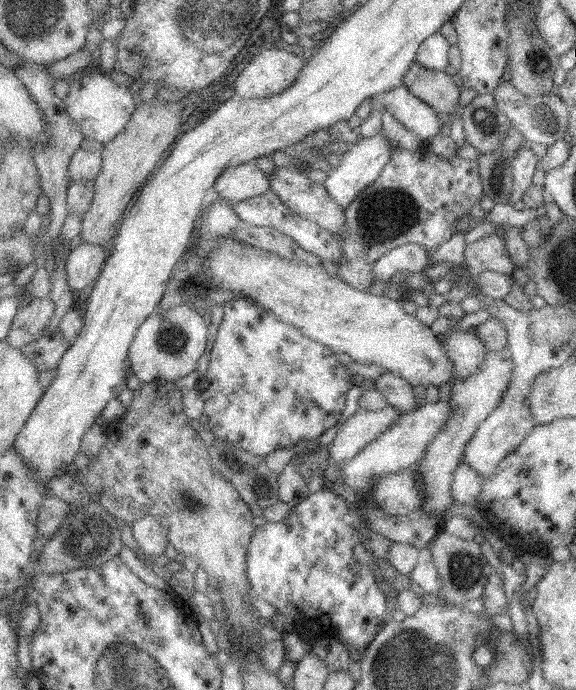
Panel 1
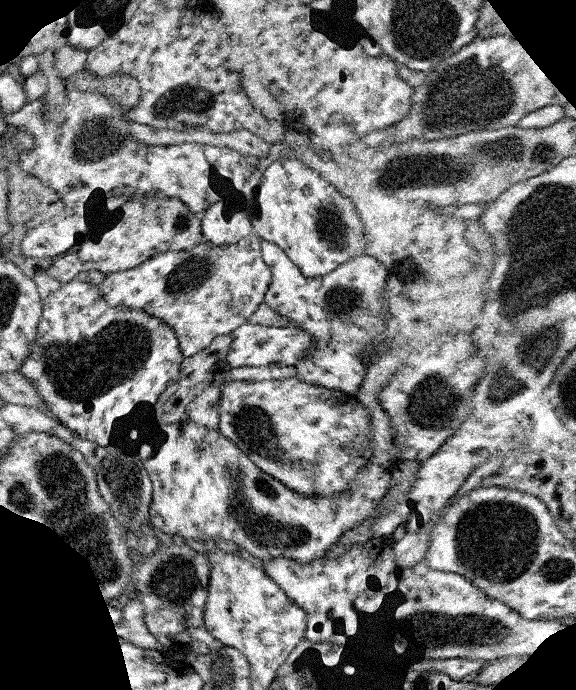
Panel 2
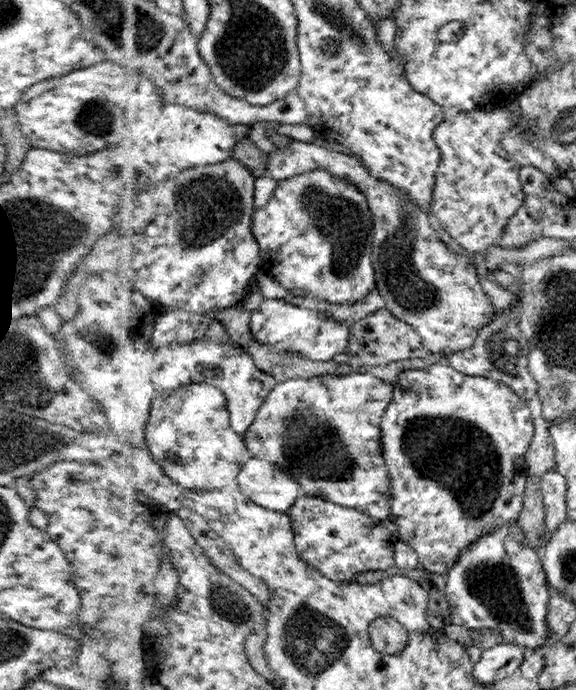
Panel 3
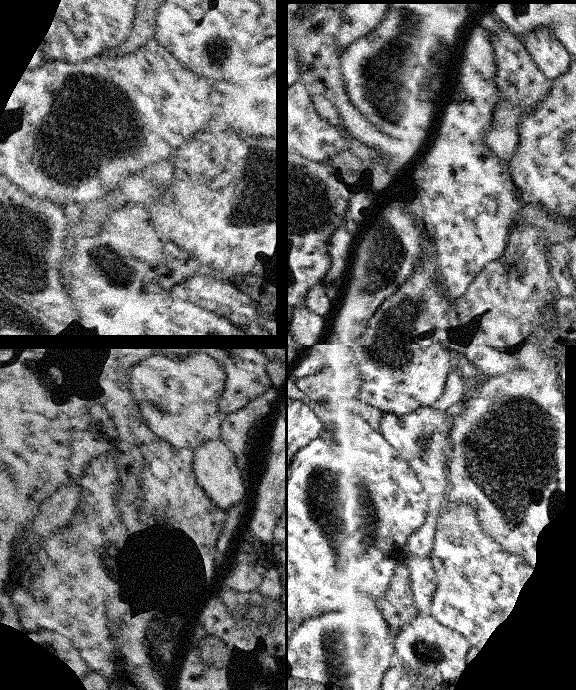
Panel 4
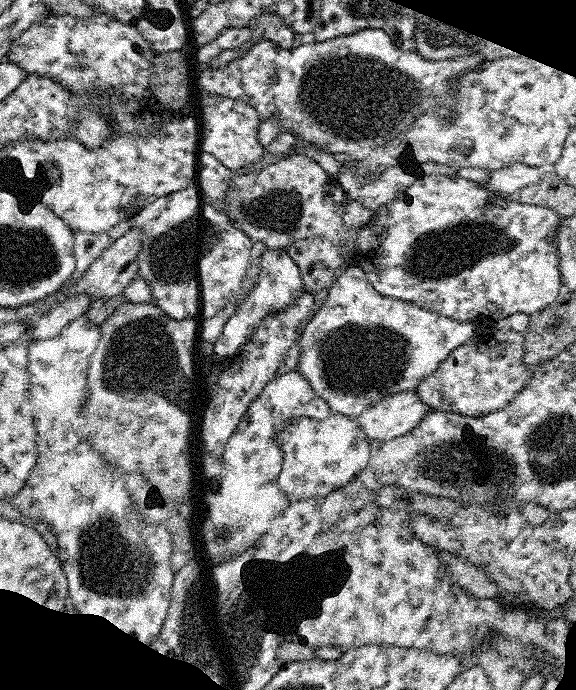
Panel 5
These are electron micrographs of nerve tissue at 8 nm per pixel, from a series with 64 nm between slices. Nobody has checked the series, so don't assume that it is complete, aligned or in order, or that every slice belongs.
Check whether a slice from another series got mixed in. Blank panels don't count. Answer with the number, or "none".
1

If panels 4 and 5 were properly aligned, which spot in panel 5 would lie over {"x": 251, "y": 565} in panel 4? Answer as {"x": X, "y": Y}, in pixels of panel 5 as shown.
{"x": 496, "y": 341}

